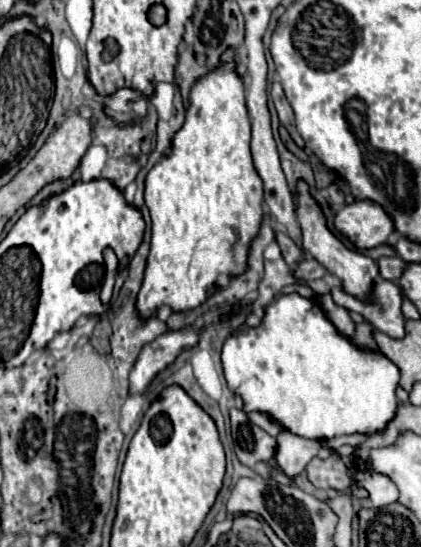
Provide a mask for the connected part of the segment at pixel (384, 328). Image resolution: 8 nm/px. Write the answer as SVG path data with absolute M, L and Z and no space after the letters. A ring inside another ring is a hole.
M377 279L375 287L373 287L373 295L367 303L345 293L343 287L339 287L339 285L331 289L331 295L337 305L363 315L365 321L369 321L381 333L395 337L395 339L405 337L405 315L401 311L403 291L399 289L397 283Z

